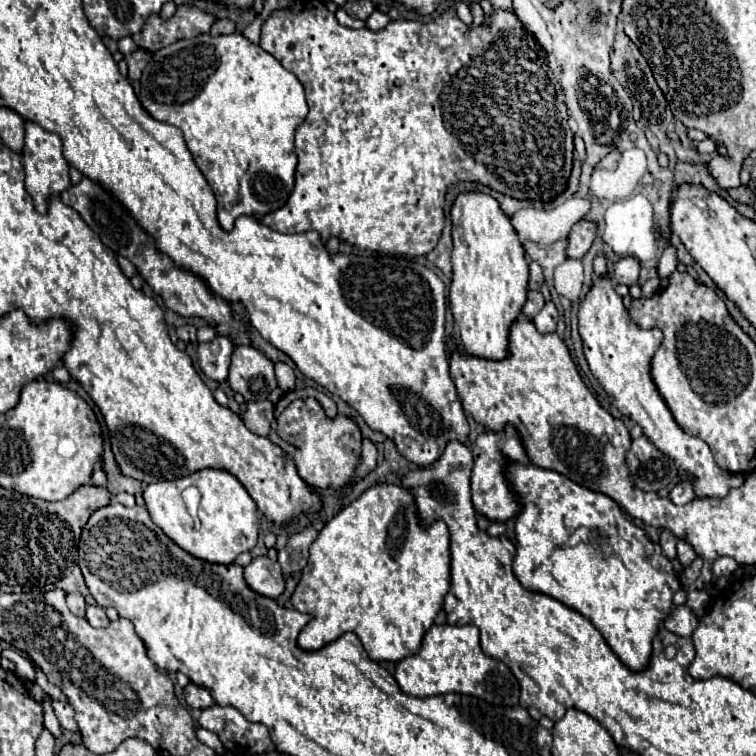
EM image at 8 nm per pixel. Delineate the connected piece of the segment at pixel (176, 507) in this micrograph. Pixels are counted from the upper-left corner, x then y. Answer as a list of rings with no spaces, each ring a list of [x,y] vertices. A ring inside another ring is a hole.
[[[202,469],[188,477],[176,479],[176,481],[158,481],[146,487],[144,491],[146,507],[150,511],[152,521],[168,535],[176,545],[180,545],[184,551],[192,553],[194,557],[200,557],[204,561],[230,565],[234,559],[244,553],[252,551],[258,539],[260,529],[260,515],[256,509],[256,503],[246,493],[242,483],[228,471],[222,469]],[[176,483],[190,483],[200,489],[200,503],[198,503],[198,527],[188,515],[188,507],[180,499],[176,499]]]

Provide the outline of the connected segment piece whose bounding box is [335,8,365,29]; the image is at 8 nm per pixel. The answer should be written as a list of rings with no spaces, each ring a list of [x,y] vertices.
[[[338,8],[335,15],[341,25],[353,29],[360,29],[362,27],[365,27],[365,21],[348,15],[348,13],[346,13],[343,8]]]

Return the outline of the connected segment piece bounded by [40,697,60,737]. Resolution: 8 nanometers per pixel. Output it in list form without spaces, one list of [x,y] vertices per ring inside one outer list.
[[[46,697],[44,701],[40,701],[40,705],[42,705],[42,709],[44,709],[44,727],[46,727],[54,737],[58,737],[58,735],[60,735],[60,723],[58,723],[58,719],[56,719],[56,715],[54,715],[54,709],[52,709],[52,705],[50,705],[50,699]]]

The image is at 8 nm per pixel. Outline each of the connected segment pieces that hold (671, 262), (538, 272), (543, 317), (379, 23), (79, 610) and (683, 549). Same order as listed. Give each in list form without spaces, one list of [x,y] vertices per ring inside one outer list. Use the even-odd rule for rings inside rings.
[[[666,241],[666,249],[662,251],[662,257],[660,257],[660,263],[658,263],[660,279],[664,279],[664,277],[668,277],[668,273],[676,271],[676,265],[678,265],[676,247],[672,245],[672,241]]]
[[[532,261],[532,263],[530,263],[530,289],[538,291],[538,289],[542,287],[542,283],[544,283],[542,267],[540,267],[536,261]]]
[[[546,303],[544,309],[532,319],[532,323],[536,325],[536,329],[540,333],[552,333],[552,331],[556,331],[556,321],[558,321],[558,311],[556,311],[554,303]]]
[[[374,11],[370,17],[368,17],[368,21],[366,21],[366,27],[368,29],[374,29],[374,31],[378,31],[378,29],[384,29],[386,25],[388,25],[388,21],[390,21],[390,17],[386,15],[386,13],[382,13],[382,11]]]
[[[68,593],[68,595],[66,595],[66,601],[68,601],[68,607],[70,607],[70,611],[72,611],[74,615],[84,615],[86,603],[82,603],[82,597],[80,597],[80,595]]]
[[[678,541],[678,561],[682,567],[690,567],[690,563],[696,559],[696,553],[692,553],[692,547],[686,541]]]

